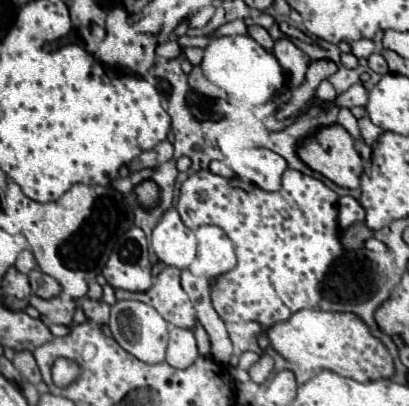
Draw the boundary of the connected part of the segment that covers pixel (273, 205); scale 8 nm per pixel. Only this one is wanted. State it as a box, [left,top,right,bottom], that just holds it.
[176,169,344,337]

